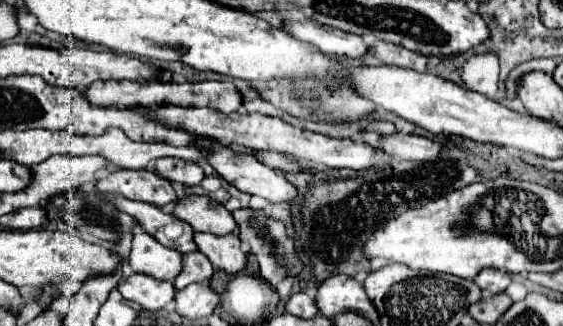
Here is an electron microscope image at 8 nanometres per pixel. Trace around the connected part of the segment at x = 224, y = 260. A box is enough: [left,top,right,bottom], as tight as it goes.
[193,233,247,273]

